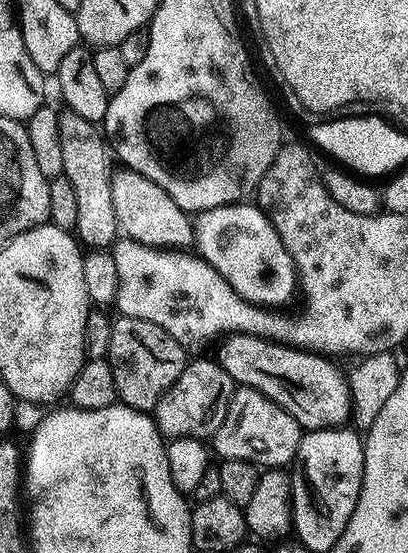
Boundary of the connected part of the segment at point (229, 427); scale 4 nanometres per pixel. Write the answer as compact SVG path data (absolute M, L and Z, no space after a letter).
M239 387L236 388L233 399L229 401L229 411L225 411L221 427L217 427L213 449L224 461L241 459L264 470L278 469L290 466L294 462L295 452L303 434L304 430L300 429L297 419L293 419L289 411L277 407L273 399L261 395L261 391L256 389Z

